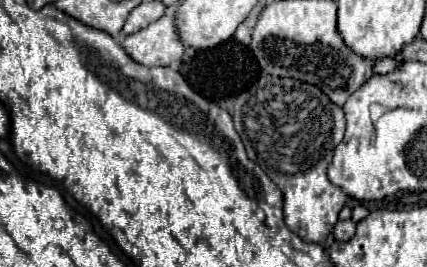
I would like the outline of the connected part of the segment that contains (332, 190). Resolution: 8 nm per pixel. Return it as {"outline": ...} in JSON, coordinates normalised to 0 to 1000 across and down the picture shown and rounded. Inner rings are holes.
{"outline":[[[618,281],[609,288],[581,341],[562,348],[548,386],[548,476],[557,506],[567,513],[567,536],[576,551],[581,596],[651,693],[651,708],[665,723],[665,828],[670,843],[703,880],[712,903],[726,910],[754,910],[782,858],[787,820],[796,783],[810,768],[815,730],[773,685],[763,655],[763,625],[778,603],[778,573],[787,543],[806,513],[810,453],[806,453],[806,416],[782,393],[754,333],[721,318],[712,303],[693,296],[656,296],[656,288],[632,288]]]}

